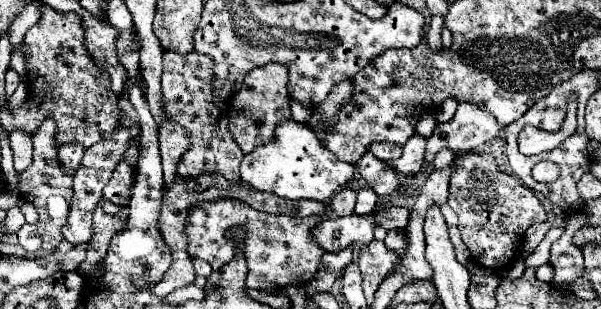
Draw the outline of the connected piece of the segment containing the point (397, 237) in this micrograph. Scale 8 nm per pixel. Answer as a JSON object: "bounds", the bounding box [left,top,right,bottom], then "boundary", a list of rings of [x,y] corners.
{"bounds":[384,230,404,252],"boundary":[[[388,230],[384,244],[386,244],[388,250],[404,252],[404,230]]]}

